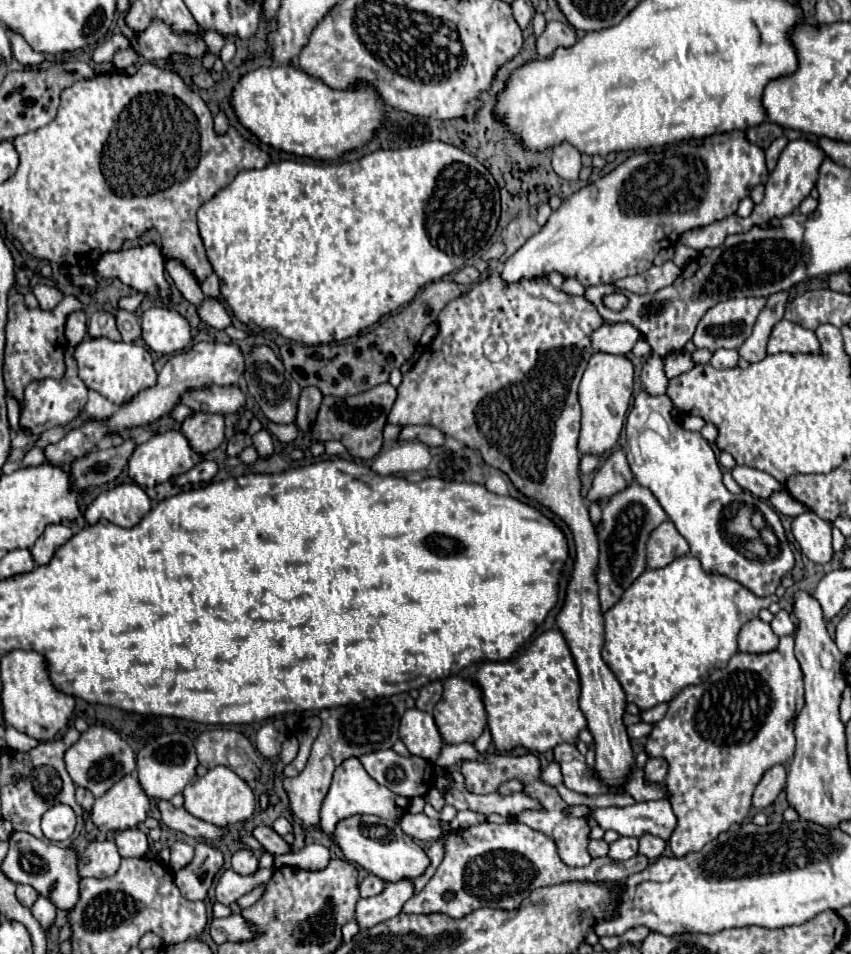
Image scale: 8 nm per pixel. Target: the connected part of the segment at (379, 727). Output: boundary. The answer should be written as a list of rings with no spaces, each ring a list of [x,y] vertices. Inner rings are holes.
[[[395,694],[389,698],[377,698],[377,700],[363,700],[359,704],[349,704],[349,706],[339,706],[339,708],[327,708],[321,710],[321,730],[319,736],[313,742],[311,756],[307,760],[305,770],[295,776],[295,778],[285,778],[283,786],[291,802],[291,810],[295,816],[303,820],[303,824],[319,824],[319,804],[323,802],[323,796],[327,796],[327,788],[331,784],[331,776],[337,768],[347,758],[359,758],[367,752],[375,752],[381,748],[393,748],[397,742],[397,730],[399,730],[399,720],[403,712],[407,710],[405,694]]]

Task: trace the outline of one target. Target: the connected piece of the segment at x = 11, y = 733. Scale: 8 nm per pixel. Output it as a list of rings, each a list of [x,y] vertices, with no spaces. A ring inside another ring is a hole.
[[[11,726],[5,728],[5,740],[7,740],[7,746],[17,752],[29,752],[39,744],[35,738],[21,734],[21,732],[15,732],[15,728],[11,728]]]

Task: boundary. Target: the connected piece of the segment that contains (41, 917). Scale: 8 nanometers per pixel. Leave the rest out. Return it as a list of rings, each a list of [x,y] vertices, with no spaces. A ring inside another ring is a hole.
[[[39,896],[39,900],[31,906],[31,914],[39,920],[39,924],[41,924],[43,930],[49,930],[53,926],[55,912],[57,912],[57,908],[53,906],[53,902],[47,900],[47,898],[43,898],[43,896]]]

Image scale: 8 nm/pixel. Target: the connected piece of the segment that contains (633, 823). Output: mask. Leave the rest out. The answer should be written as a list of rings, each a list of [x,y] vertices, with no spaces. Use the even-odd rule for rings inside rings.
[[[667,798],[637,802],[625,808],[587,808],[587,806],[571,806],[567,810],[573,816],[591,814],[603,830],[615,830],[619,836],[635,836],[639,838],[643,832],[651,832],[663,840],[669,840],[675,830],[675,814]]]

